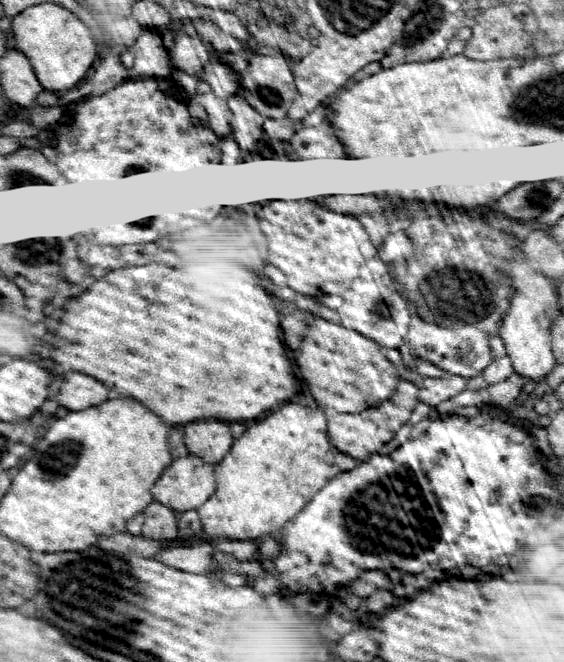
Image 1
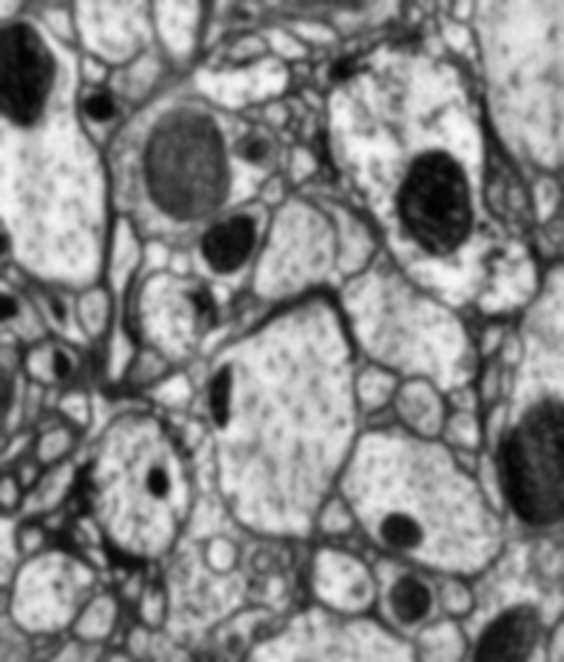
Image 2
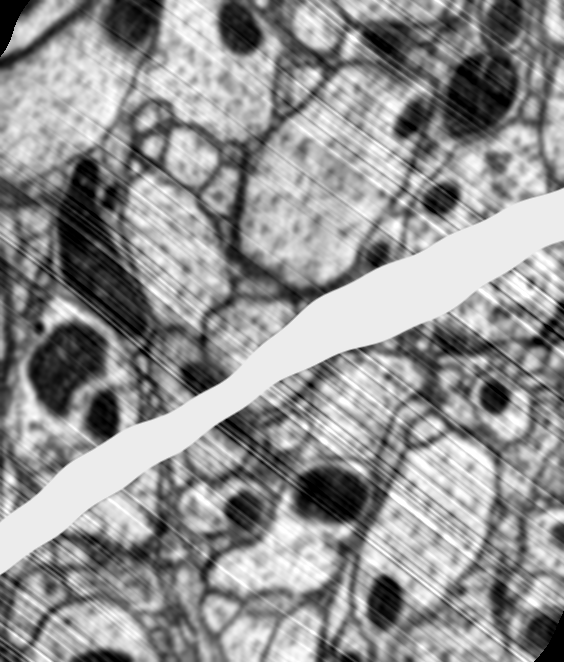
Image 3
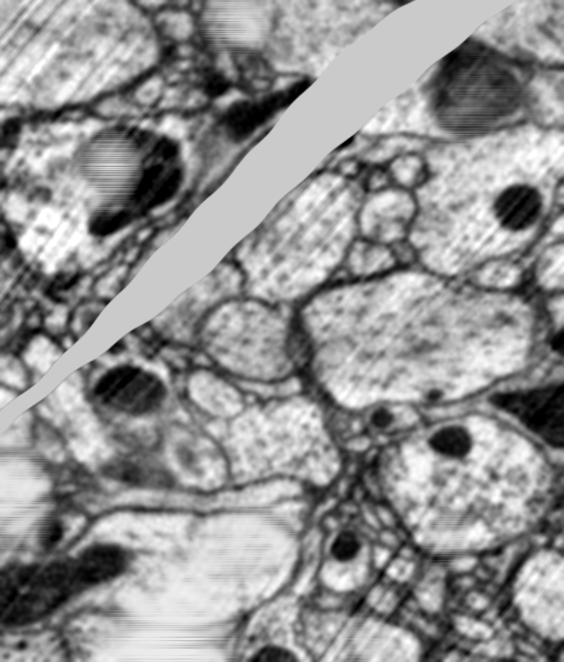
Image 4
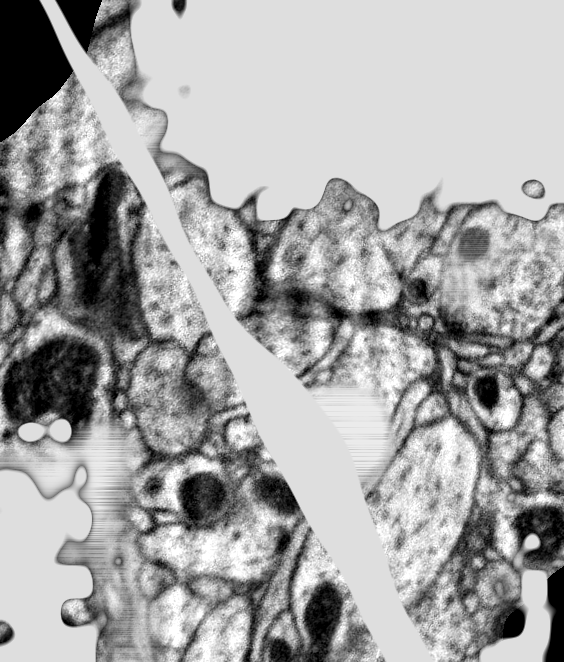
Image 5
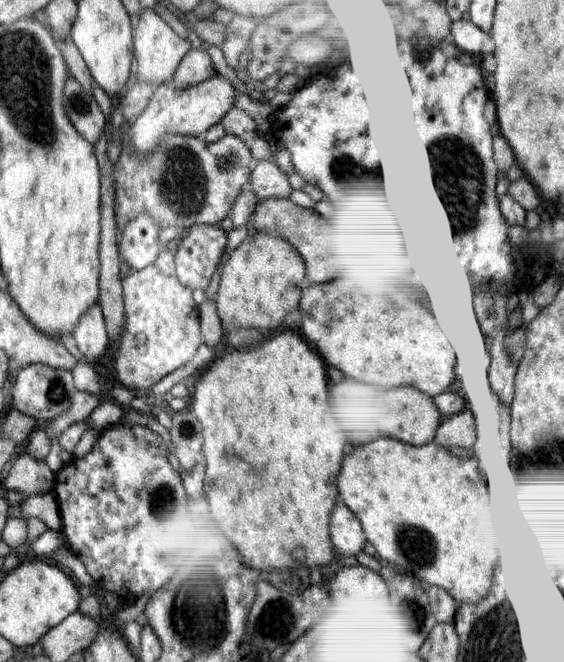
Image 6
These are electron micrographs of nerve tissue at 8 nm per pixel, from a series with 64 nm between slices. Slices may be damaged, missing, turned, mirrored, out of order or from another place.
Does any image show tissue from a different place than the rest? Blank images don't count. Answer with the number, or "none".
none

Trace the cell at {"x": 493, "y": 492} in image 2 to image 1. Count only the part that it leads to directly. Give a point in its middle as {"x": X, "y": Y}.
{"x": 135, "y": 545}

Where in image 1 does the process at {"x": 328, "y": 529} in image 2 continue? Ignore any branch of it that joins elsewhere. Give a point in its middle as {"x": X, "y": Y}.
{"x": 75, "y": 393}

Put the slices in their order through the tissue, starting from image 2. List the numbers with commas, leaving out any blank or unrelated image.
2, 1, 6, 4, 5, 3

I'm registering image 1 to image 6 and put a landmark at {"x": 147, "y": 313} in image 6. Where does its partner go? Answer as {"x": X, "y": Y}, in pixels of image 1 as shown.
{"x": 326, "y": 245}

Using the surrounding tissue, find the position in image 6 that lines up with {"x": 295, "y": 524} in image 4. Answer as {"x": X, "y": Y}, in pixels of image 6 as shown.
{"x": 88, "y": 341}

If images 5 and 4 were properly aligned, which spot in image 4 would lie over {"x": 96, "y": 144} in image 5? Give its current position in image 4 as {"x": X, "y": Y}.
{"x": 318, "y": 52}

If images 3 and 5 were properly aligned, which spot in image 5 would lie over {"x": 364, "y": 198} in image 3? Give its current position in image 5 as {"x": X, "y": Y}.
{"x": 409, "y": 228}

